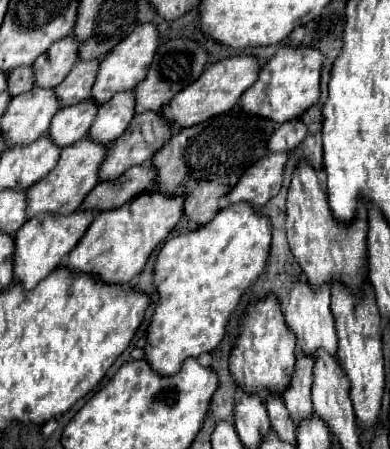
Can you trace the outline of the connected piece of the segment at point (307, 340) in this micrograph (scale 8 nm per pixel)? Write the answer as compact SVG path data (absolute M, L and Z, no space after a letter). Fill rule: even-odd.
M299 277L297 285L293 285L293 291L289 291L287 295L287 303L283 311L287 325L295 333L297 345L311 357L315 357L317 347L323 347L331 355L337 353L337 335L335 335L333 313L329 309L329 299L331 299L331 291L327 285L321 285L321 289L309 289L309 283L305 281L305 277Z

